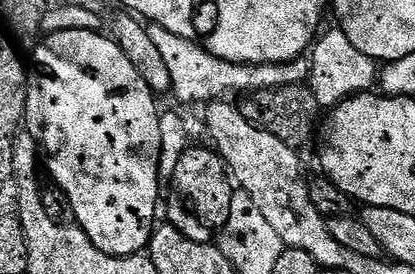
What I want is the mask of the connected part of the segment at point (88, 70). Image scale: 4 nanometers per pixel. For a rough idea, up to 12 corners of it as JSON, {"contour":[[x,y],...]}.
{"contour":[[101,31],[38,42],[27,131],[76,226],[140,255],[158,96]]}

